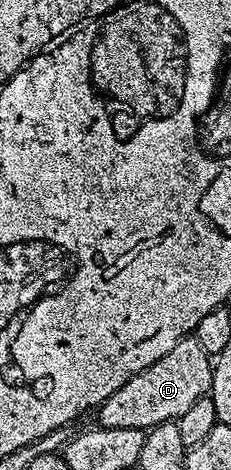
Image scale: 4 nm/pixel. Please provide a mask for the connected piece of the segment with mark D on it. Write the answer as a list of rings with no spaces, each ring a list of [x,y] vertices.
[[[195,336],[182,338],[174,351],[162,355],[150,367],[134,375],[118,392],[98,406],[99,428],[130,427],[149,431],[165,421],[175,422],[212,388],[213,358],[196,342]]]

